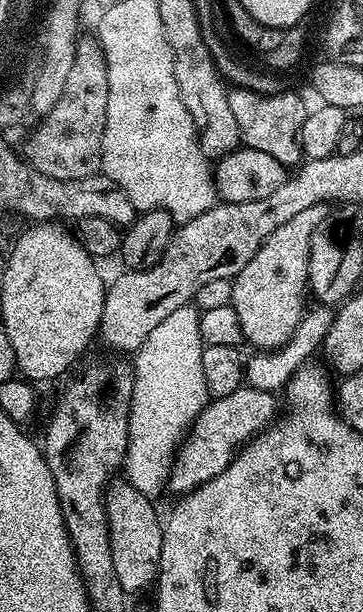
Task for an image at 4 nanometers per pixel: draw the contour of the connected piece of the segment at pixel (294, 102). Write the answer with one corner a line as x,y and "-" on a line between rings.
237,86
226,93
228,105
236,116
236,125
242,134
242,143
252,149
260,149
260,153
269,153
271,157
276,157
276,161
280,161
287,169
299,162
298,131
308,114
305,101
293,93
289,89
281,94
267,94

